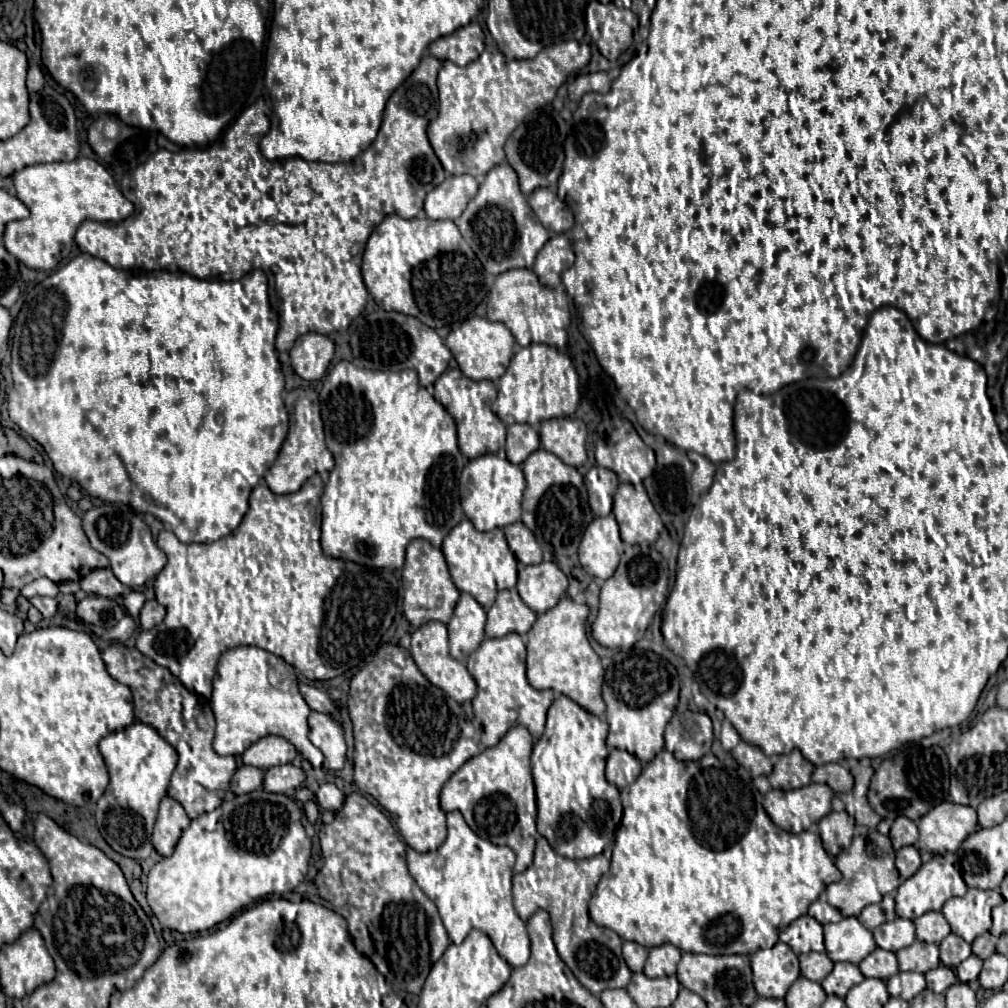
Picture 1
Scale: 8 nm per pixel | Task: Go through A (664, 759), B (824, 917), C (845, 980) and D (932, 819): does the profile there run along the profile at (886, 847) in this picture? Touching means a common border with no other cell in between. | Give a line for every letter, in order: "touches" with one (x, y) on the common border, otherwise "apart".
A: touches (835, 881)
B: touches (833, 905)
C: apart
D: apart

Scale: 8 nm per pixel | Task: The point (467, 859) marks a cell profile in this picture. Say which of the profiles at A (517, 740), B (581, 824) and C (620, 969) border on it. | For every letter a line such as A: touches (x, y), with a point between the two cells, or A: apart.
A: touches (485, 838)
B: apart
C: touches (513, 903)

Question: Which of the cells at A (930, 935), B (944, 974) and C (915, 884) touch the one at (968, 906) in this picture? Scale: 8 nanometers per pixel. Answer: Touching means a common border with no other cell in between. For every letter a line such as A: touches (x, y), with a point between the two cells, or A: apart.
A: touches (946, 920)
B: apart
C: touches (953, 896)

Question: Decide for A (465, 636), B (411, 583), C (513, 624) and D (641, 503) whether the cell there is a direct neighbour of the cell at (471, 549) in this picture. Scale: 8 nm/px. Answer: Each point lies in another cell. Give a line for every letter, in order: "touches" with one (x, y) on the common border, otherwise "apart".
A: touches (475, 599)
B: touches (449, 571)
C: touches (496, 596)
D: apart

